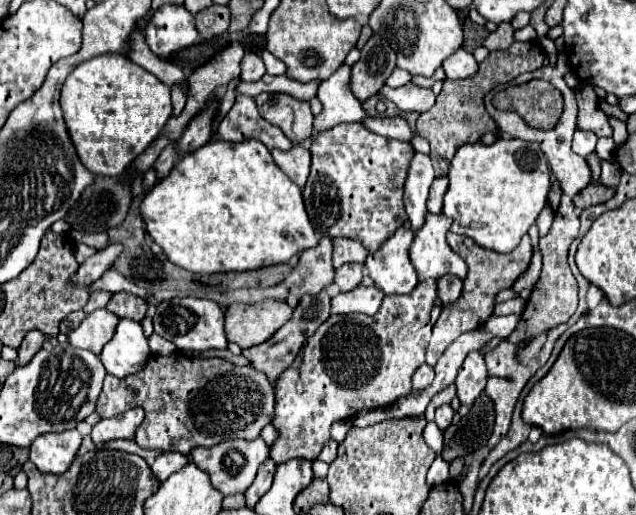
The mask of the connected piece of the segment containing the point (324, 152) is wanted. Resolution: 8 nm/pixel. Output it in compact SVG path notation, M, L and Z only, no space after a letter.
M341 123L333 129L319 133L311 145L311 175L307 185L303 187L303 199L309 213L309 219L319 235L327 237L349 237L363 243L369 251L381 247L385 239L389 239L405 221L405 205L403 205L403 185L405 185L405 169L409 169L409 161L413 159L415 149L407 141L387 139L381 135L373 135L361 123Z

